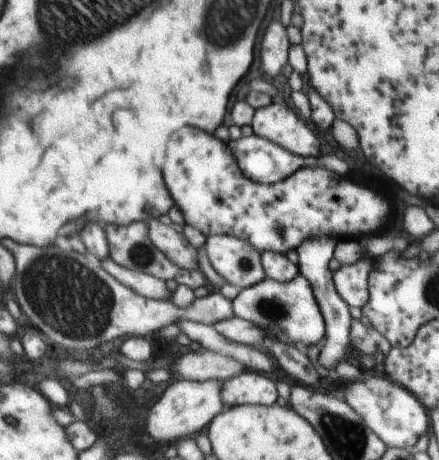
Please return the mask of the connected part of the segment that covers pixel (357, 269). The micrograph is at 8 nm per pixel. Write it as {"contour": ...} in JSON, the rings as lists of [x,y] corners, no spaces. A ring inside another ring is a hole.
{"contour":[[[360,258],[356,264],[340,265],[331,274],[337,295],[350,307],[362,308],[367,302],[367,275],[373,262]]]}

